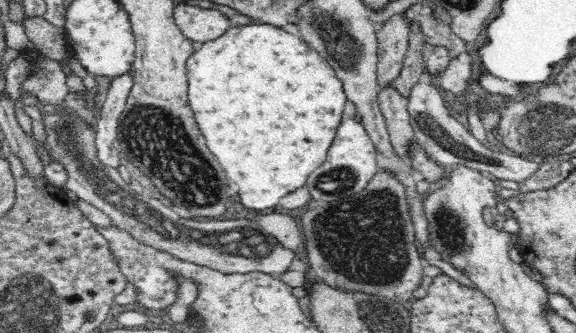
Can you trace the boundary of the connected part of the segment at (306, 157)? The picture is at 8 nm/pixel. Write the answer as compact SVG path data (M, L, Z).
M250 23L243 26L230 26L230 28L219 35L215 39L208 42L203 42L203 46L188 59L189 66L189 105L193 107L193 113L197 117L197 123L203 131L203 135L207 137L207 145L209 149L215 153L215 157L219 159L221 167L225 169L227 177L239 187L239 197L241 203L247 209L271 209L279 205L279 199L283 199L285 195L293 193L295 189L303 187L307 183L307 177L325 161L327 151L335 139L339 121L341 121L341 113L343 113L343 105L348 98L344 85L341 81L337 81L335 69L329 65L327 59L323 59L315 49L311 49L305 41L297 39L295 35L271 27L271 25L261 25Z

